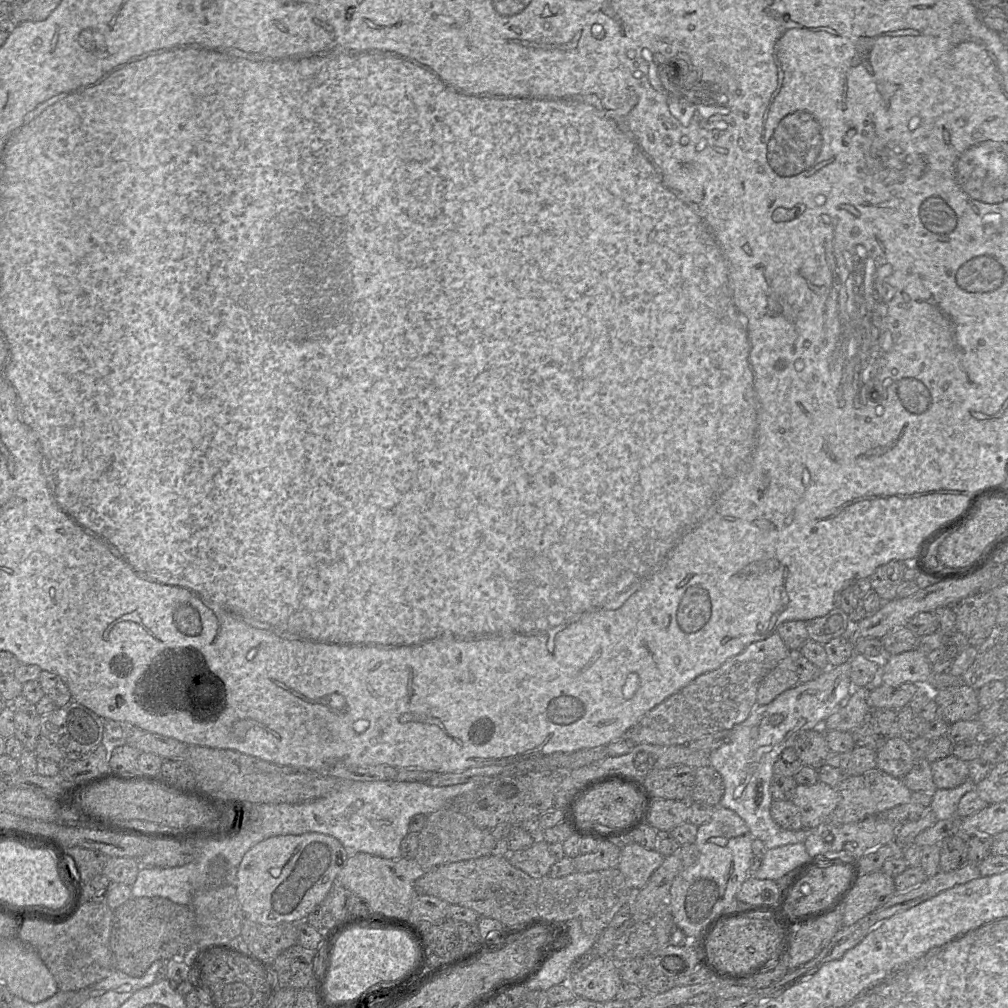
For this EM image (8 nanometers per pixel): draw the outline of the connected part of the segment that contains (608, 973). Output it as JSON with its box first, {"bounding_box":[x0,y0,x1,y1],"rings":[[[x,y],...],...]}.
{"bounding_box":[568,956,622,1002],"rings":[[[599,956],[579,972],[570,975],[568,984],[577,998],[606,1002],[615,999],[622,982],[618,963],[611,956]]]}

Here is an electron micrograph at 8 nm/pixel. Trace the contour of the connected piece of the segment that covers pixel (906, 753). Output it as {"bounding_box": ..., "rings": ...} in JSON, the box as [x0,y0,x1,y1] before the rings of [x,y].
{"bounding_box":[876,737,916,779],"rings":[[[901,737],[888,740],[876,754],[877,768],[899,779],[903,779],[916,762],[909,742]]]}

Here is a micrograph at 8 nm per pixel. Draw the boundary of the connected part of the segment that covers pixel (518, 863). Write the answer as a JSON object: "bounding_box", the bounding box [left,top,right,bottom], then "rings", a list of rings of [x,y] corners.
{"bounding_box":[509,839,557,880],"rings":[[[537,839],[527,849],[509,852],[510,863],[536,880],[547,876],[551,866],[557,861],[549,851],[549,843]]]}

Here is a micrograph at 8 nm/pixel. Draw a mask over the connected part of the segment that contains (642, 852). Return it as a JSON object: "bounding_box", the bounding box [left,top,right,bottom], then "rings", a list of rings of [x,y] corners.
{"bounding_box":[618,842,664,891],"rings":[[[632,842],[621,848],[618,869],[623,874],[627,885],[633,891],[638,891],[646,885],[664,858],[658,851],[648,850]]]}

